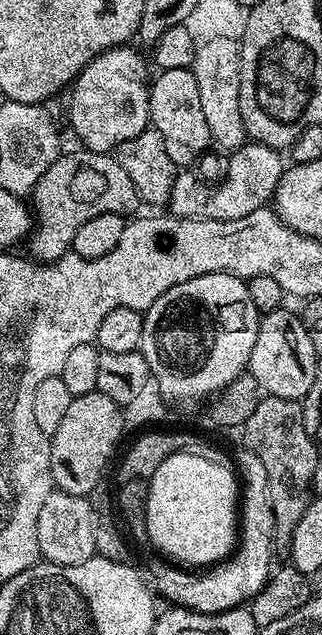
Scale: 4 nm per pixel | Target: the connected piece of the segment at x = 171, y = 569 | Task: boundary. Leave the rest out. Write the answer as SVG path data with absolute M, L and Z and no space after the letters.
M267 487L243 489L242 492L242 515L238 520L238 547L232 555L211 565L205 567L203 571L193 570L188 566L177 566L164 558L155 558L146 568L146 580L153 593L161 601L178 608L189 608L191 612L201 612L202 614L218 614L231 608L239 608L247 605L262 590L262 586L268 580L273 571L272 552L274 553L274 541L276 538L276 519L272 513L272 503L268 497Z

